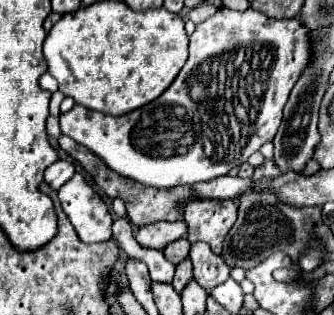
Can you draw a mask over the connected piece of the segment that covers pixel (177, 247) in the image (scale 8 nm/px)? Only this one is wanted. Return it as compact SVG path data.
M181 237L179 241L173 241L169 243L165 249L163 249L163 255L173 263L177 265L181 259L185 259L189 253L189 241L185 237Z

